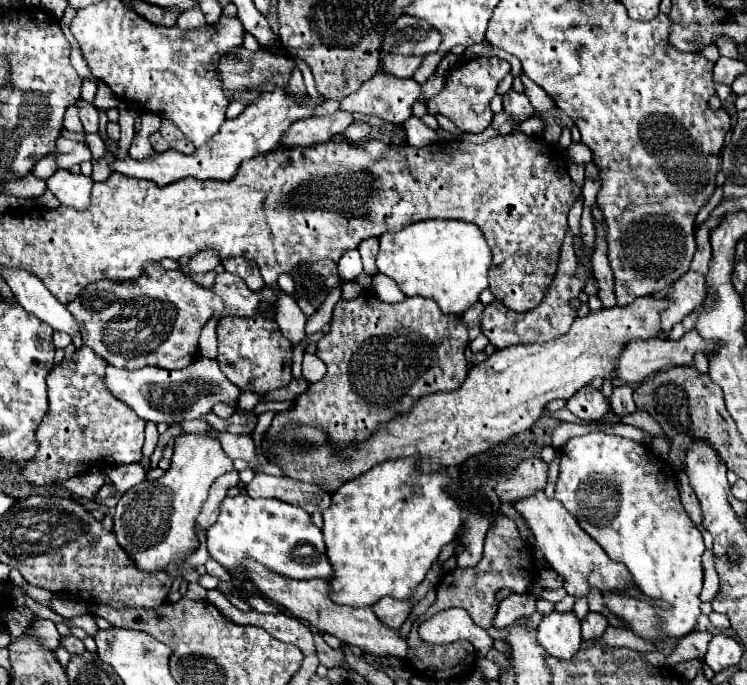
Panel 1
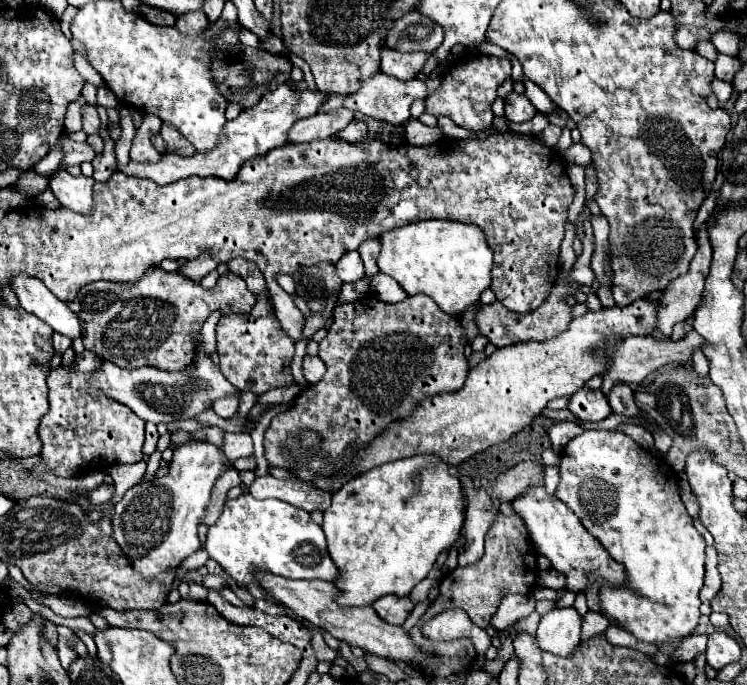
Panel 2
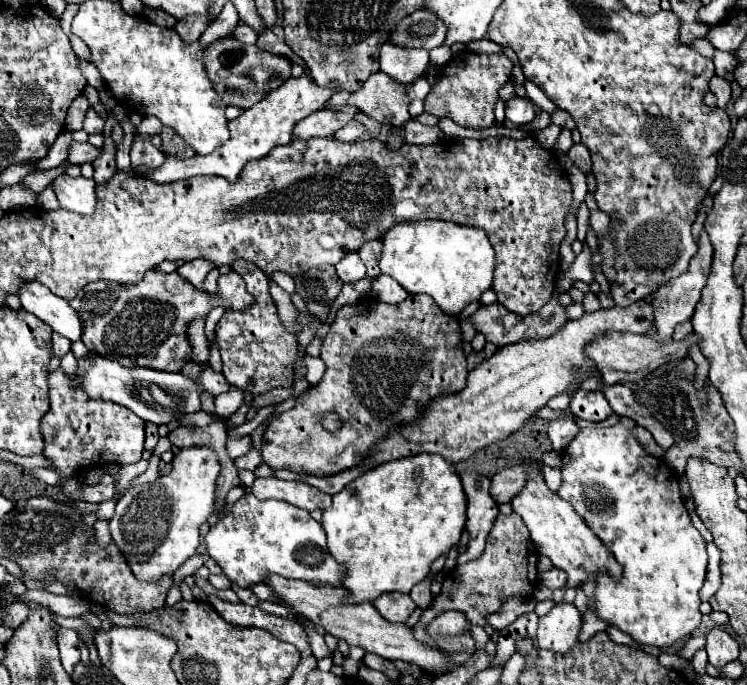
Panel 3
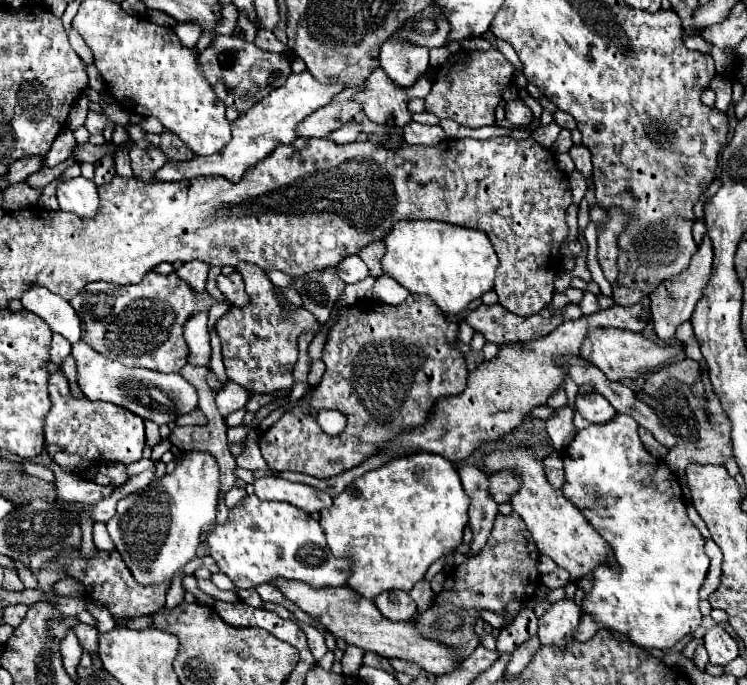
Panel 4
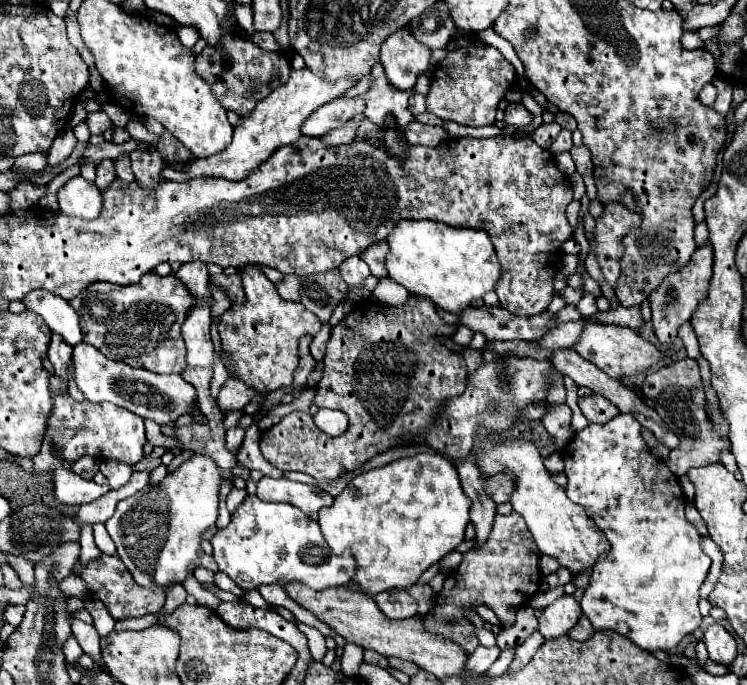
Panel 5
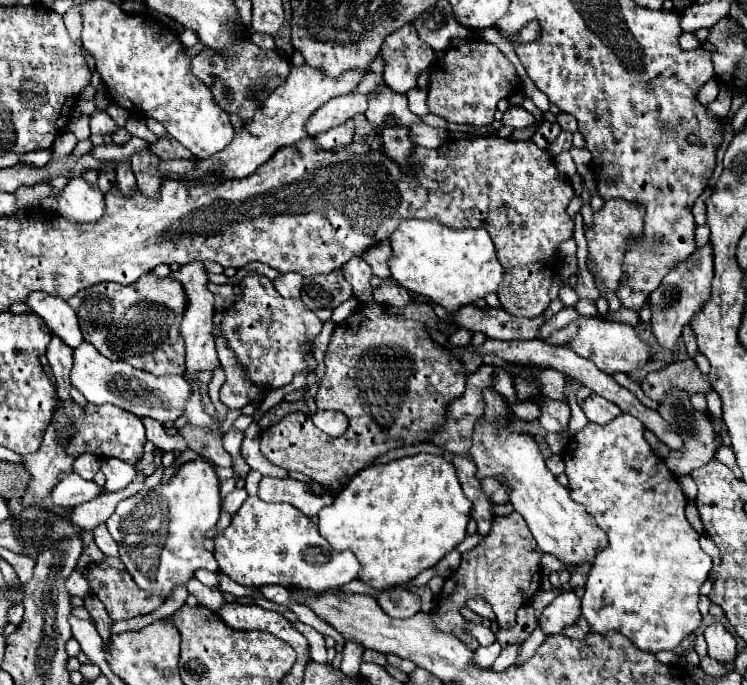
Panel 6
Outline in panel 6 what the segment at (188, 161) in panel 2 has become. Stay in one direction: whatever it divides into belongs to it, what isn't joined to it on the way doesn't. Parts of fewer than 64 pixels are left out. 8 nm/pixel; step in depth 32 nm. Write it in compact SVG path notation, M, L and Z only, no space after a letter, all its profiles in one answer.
M310 64L292 66L286 82L282 86L278 86L264 100L262 108L254 114L254 120L244 122L242 132L234 136L234 140L232 140L232 144L228 144L228 148L224 148L222 152L218 152L216 156L212 156L208 160L202 160L202 164L196 168L196 176L204 176L206 172L222 172L226 178L250 176L260 164L270 160L280 148L292 146L292 144L300 142L302 138L306 138L308 132L304 132L304 124L308 122L308 118L320 106L324 106L330 98L356 90L356 86L360 84L364 74L366 72L352 70L352 72L344 72L342 76L326 76L326 72L322 68L312 68Z

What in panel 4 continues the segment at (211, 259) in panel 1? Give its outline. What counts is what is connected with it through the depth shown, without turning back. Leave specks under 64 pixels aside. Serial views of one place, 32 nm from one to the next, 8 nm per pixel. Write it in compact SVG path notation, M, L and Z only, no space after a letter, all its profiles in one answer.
M192 260L188 264L182 264L176 274L194 290L200 294L206 294L206 278L208 278L208 264L200 260Z

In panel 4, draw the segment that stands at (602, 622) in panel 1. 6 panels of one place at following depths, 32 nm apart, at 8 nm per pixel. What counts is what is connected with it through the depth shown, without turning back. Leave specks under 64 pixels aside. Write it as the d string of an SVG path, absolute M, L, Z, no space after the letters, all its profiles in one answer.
M582 614L580 624L578 624L576 632L574 632L574 640L578 640L578 642L586 642L586 640L590 640L590 638L596 634L598 628L600 628L600 626L598 626L588 614Z

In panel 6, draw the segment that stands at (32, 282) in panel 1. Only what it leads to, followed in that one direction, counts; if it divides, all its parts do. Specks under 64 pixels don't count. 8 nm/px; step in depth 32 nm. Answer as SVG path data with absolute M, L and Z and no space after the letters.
M32 292L32 296L28 296L26 304L46 322L46 326L66 346L78 348L84 342L80 326L78 326L76 312L62 298L50 296L46 292Z

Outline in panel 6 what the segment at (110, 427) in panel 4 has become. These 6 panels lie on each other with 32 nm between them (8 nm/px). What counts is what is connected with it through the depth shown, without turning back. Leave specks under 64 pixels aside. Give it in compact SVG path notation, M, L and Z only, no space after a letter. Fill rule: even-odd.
M56 404L54 410L54 420L62 426L74 426L76 434L70 440L70 452L74 456L80 456L82 452L94 452L100 458L118 458L126 464L136 464L142 454L144 454L144 426L138 416L132 416L130 412L124 412L122 408L116 408L112 404L104 406L92 406L88 404L86 408L78 404ZM66 416L66 418L64 418Z

